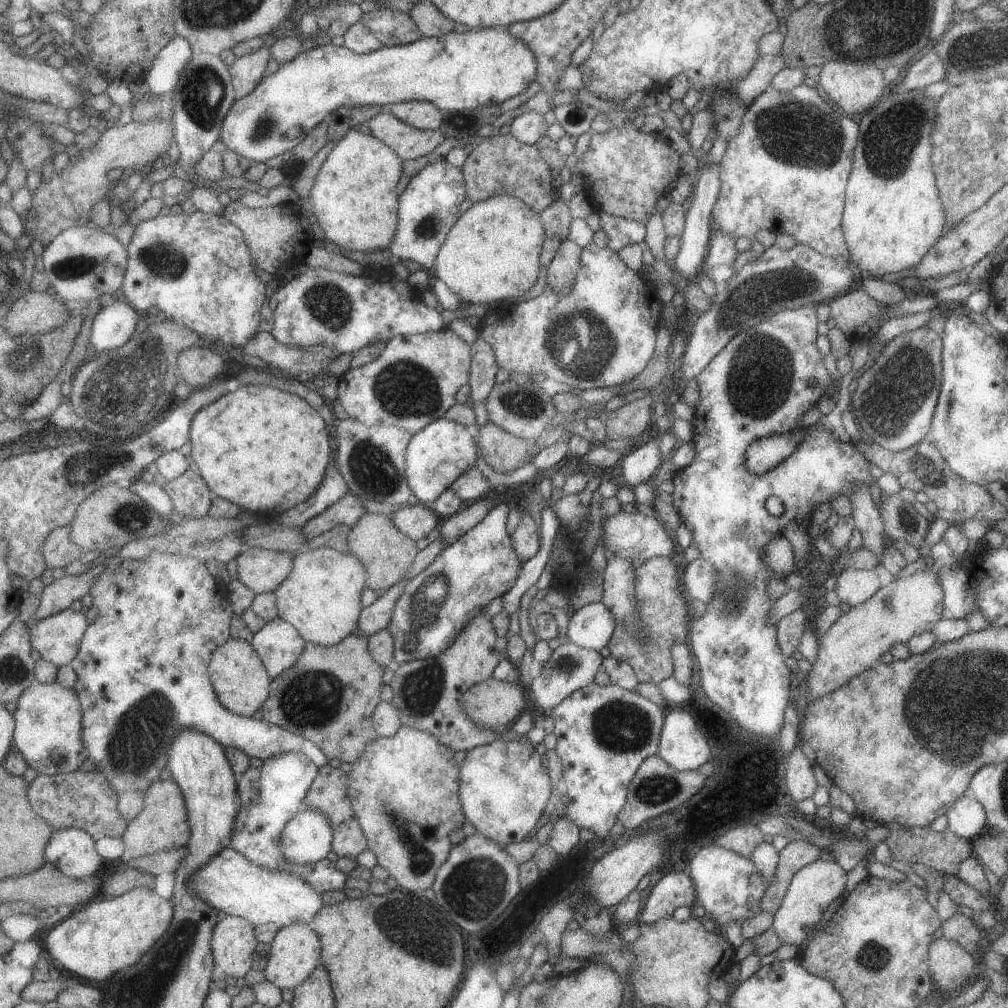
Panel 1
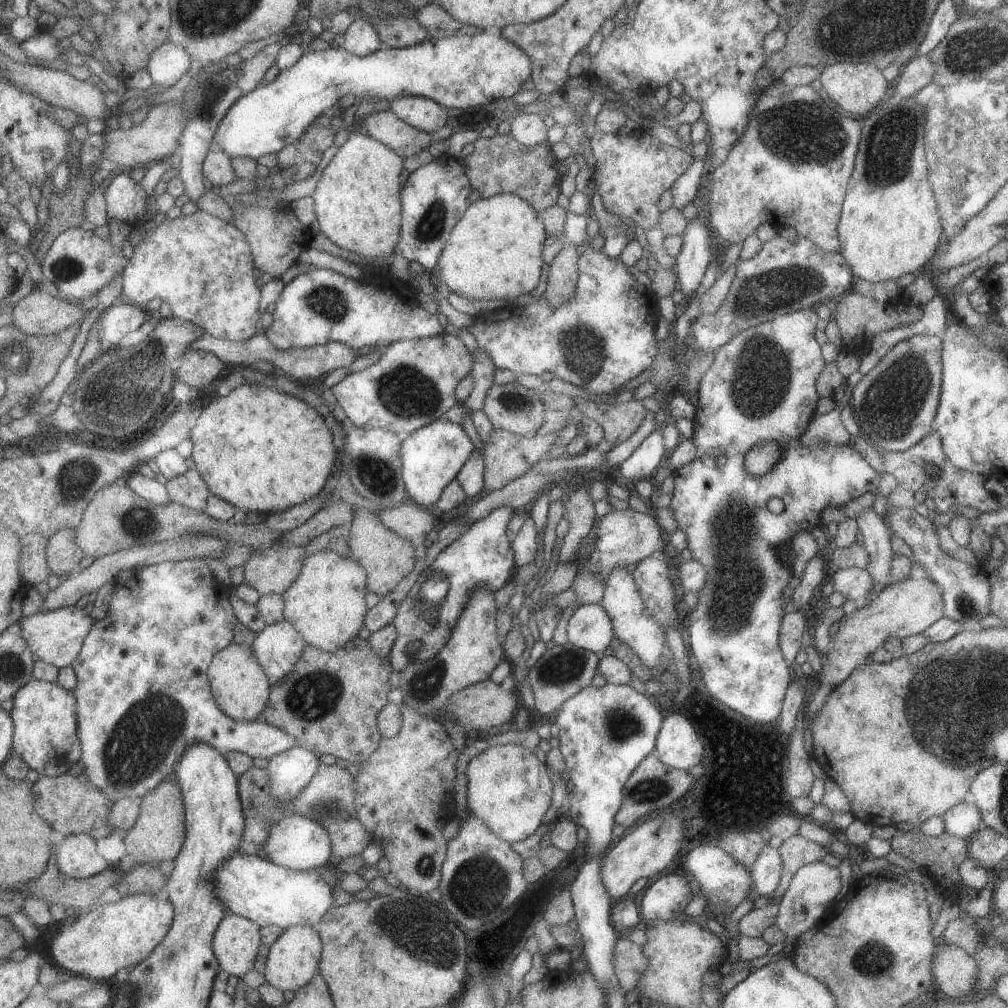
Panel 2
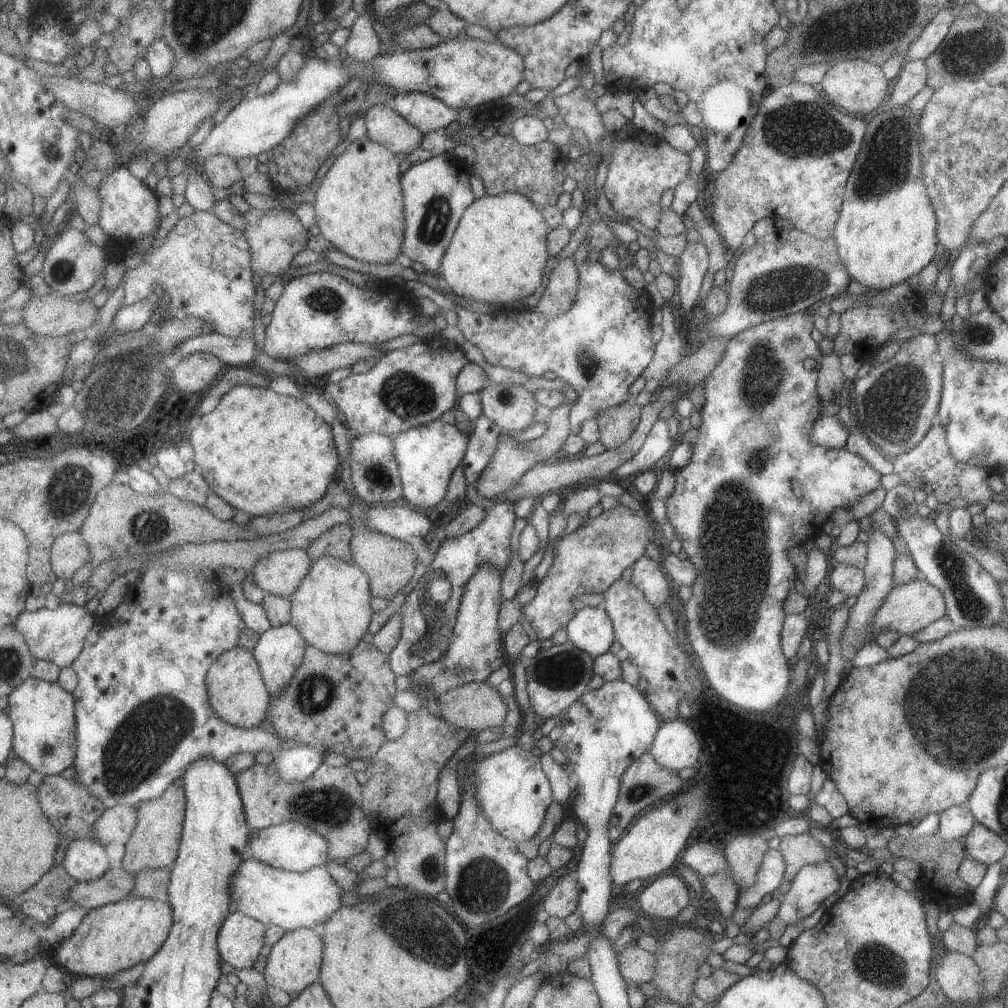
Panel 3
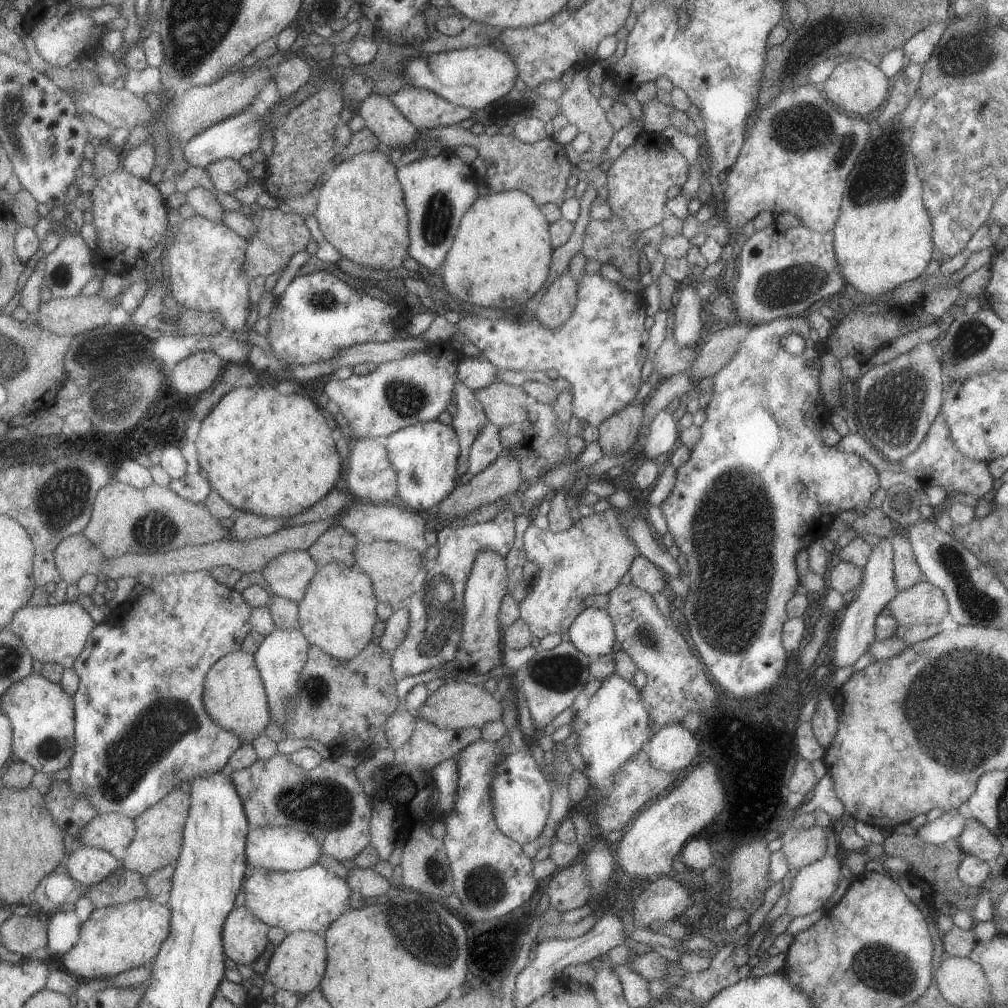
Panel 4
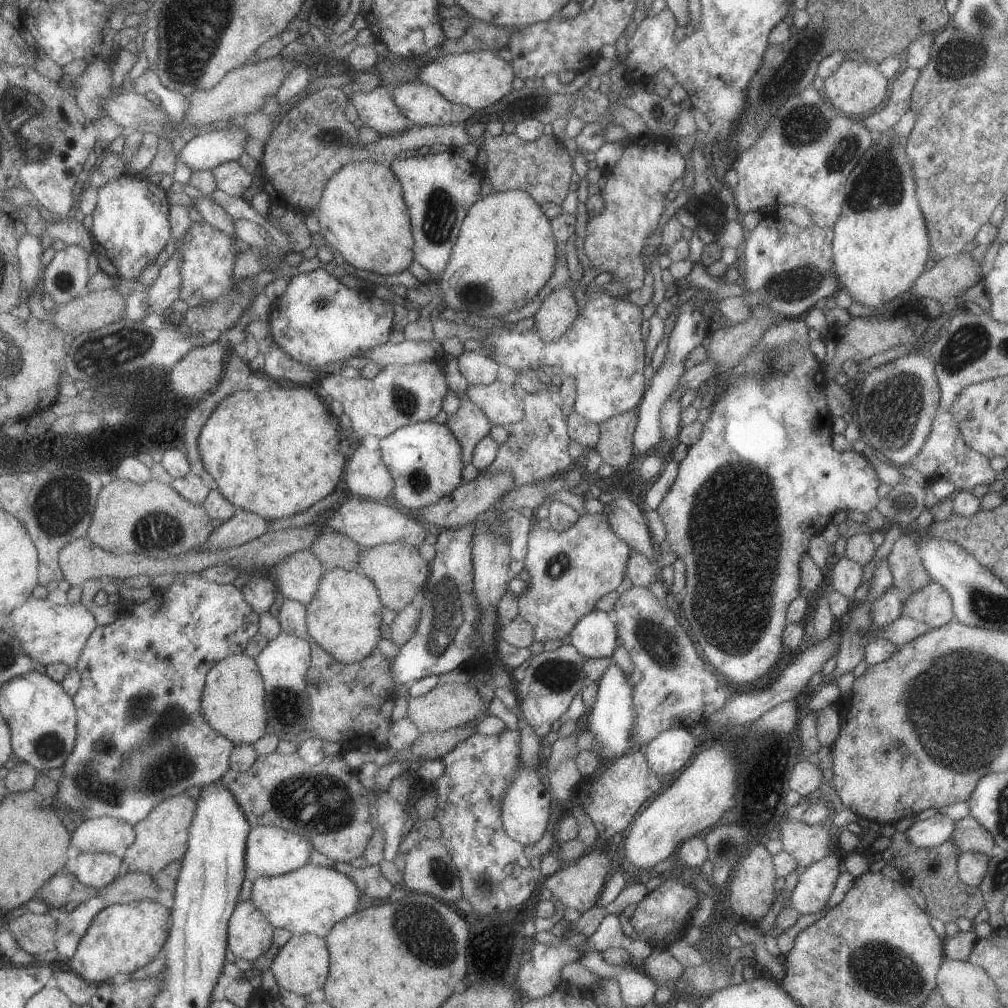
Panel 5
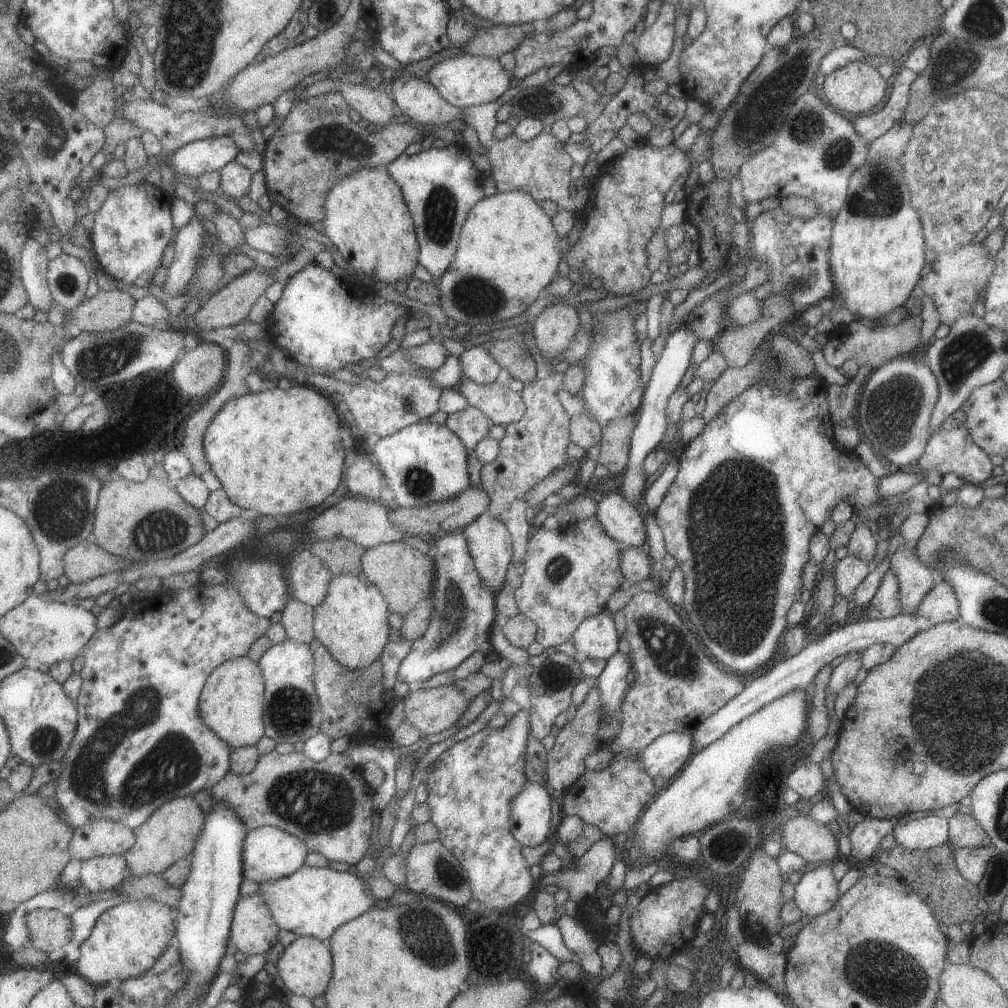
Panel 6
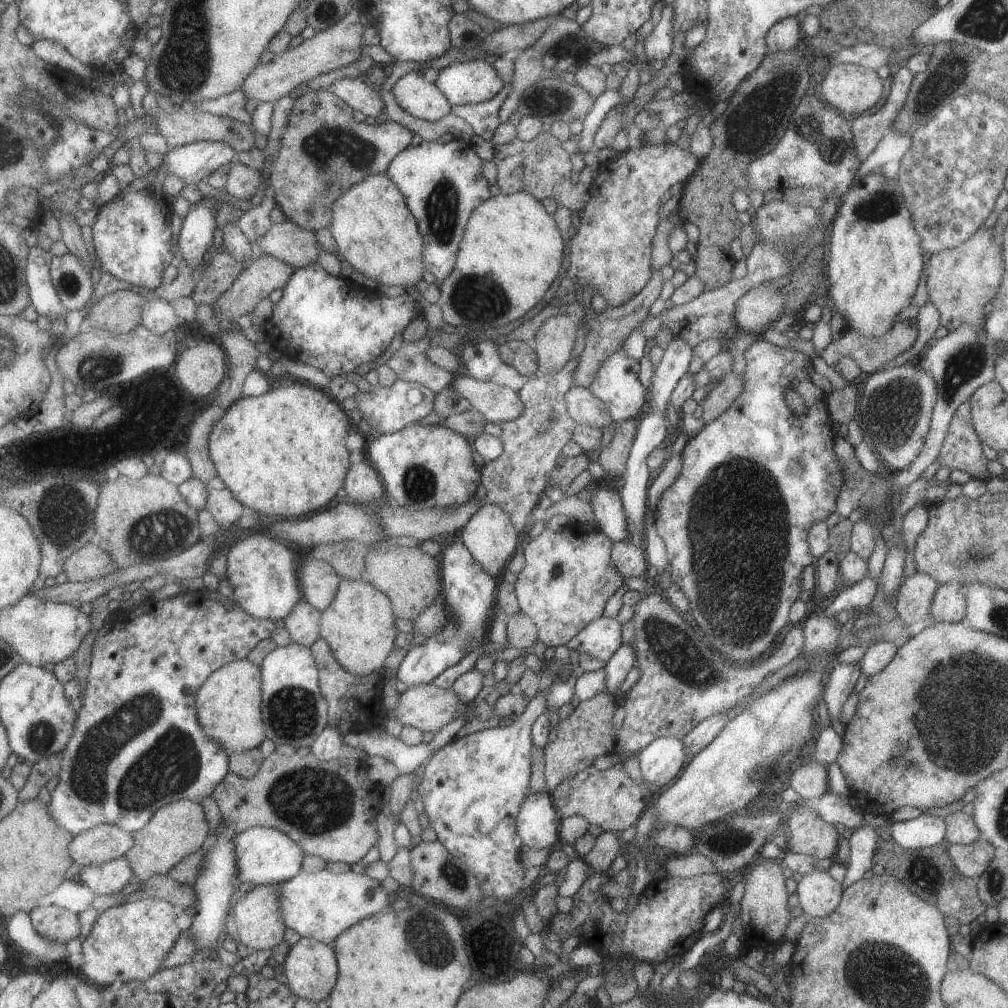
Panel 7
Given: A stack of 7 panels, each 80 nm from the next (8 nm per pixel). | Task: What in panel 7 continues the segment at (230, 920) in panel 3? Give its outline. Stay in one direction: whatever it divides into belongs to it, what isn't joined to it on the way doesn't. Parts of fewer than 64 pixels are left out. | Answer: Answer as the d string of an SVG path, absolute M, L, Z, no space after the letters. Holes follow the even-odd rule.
M276 884L255 885L233 906L236 936L250 954L256 950L272 949L283 940L286 926L280 917L280 890Z

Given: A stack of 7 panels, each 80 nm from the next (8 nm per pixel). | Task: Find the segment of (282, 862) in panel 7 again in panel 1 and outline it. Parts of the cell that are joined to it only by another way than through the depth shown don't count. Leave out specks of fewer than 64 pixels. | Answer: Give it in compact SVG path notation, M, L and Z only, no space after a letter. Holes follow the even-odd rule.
M310 807L293 815L281 829L279 848L292 865L306 865L323 860L329 854L332 830L328 818Z

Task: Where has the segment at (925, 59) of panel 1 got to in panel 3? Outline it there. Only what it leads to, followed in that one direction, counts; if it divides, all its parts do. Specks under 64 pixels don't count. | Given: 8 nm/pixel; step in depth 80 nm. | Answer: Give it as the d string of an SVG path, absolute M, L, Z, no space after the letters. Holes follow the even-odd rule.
M924 61L905 62L899 78L895 80L895 84L891 88L889 104L891 106L907 105L909 99L925 86L926 74L927 69Z

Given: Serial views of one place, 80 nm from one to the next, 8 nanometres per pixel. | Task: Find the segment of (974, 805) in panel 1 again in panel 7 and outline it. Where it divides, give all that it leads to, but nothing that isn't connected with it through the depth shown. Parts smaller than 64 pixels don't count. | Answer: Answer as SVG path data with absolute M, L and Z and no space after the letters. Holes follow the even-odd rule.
M929 814L890 824L890 836L902 849L922 849L944 843L945 831L944 819Z

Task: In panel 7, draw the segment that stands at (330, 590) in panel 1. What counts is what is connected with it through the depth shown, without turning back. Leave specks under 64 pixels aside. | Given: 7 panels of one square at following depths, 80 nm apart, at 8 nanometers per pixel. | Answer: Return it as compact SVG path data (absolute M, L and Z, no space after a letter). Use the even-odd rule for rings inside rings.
M365 579L339 581L331 604L320 612L318 631L318 636L327 641L335 660L349 674L357 676L381 672L398 633L390 600Z

